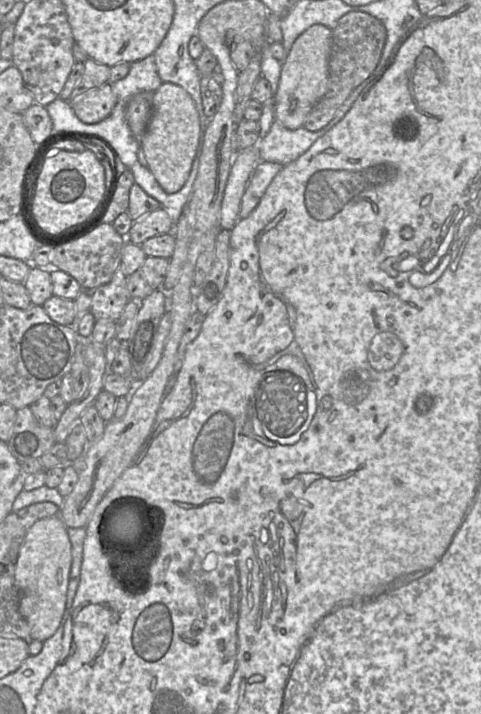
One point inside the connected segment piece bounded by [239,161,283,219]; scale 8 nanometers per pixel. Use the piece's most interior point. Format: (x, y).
(264, 173)

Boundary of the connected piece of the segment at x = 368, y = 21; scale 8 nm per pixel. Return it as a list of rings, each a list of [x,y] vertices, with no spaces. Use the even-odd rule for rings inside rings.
[[[348,12],[332,29],[330,58],[328,63],[328,89],[306,117],[303,127],[316,132],[333,119],[336,111],[352,91],[366,80],[376,68],[387,38],[384,24],[365,12]]]

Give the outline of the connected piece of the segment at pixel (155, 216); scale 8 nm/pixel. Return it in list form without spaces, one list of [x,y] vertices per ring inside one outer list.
[[[160,207],[141,219],[133,221],[126,235],[126,241],[141,245],[144,241],[154,236],[173,233],[174,225],[167,212]]]

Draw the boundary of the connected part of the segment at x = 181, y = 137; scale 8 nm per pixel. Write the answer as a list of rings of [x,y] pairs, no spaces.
[[[162,83],[152,94],[152,116],[145,134],[140,139],[148,169],[167,194],[177,193],[191,172],[199,141],[200,122],[193,99],[182,87]]]

